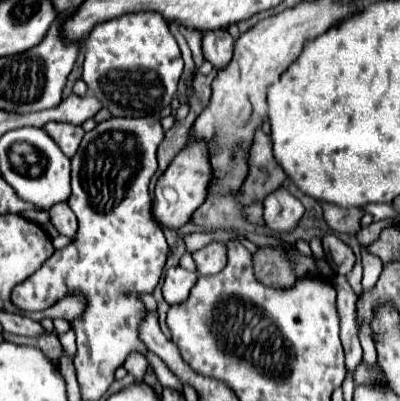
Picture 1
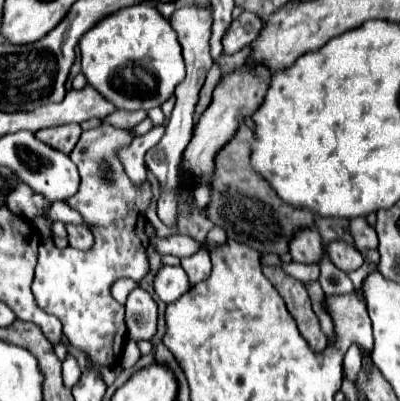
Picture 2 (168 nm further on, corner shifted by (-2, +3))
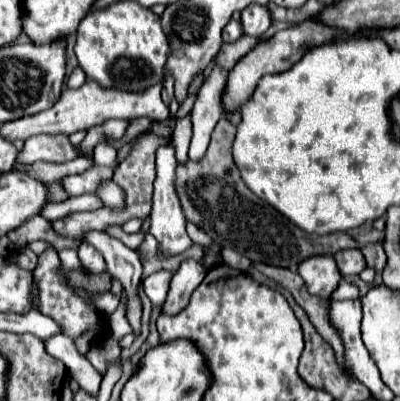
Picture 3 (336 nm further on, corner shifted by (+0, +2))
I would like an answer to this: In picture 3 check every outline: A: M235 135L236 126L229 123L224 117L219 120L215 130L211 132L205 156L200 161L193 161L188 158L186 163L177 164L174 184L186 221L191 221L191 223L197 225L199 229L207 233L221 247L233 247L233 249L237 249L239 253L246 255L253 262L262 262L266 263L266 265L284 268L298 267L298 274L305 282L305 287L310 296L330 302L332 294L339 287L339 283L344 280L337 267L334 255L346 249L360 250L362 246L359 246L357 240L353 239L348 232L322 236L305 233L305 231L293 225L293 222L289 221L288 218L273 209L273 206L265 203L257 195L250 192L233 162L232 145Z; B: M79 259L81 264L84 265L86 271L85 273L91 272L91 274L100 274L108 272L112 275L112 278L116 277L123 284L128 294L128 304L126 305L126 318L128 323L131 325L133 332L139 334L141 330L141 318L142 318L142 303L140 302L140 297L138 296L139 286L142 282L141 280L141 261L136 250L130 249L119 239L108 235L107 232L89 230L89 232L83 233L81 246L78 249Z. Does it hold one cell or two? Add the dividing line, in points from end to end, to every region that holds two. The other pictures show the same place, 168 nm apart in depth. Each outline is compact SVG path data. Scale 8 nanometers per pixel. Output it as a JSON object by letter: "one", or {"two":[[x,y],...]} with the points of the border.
{"A":{"two":[[333,256],[328,254],[309,256],[298,266]]},"B":{"two":[[82,240],[88,242],[101,254],[108,271]]}}

